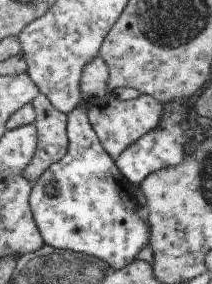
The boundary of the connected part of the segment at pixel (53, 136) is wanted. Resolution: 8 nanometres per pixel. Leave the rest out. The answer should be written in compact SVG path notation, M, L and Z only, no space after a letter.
M39 93L29 104L34 111L32 124L36 129L36 148L22 174L26 181L32 184L49 165L61 159L65 153L68 139L64 112L57 111L51 102Z

